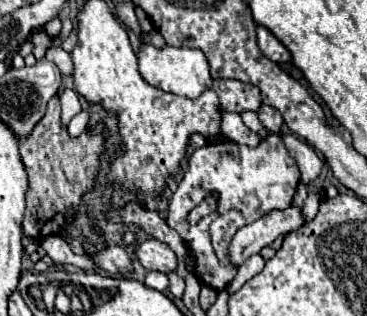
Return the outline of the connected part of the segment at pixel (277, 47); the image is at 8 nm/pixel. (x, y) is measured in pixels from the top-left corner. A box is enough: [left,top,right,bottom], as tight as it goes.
[258,27,290,63]

